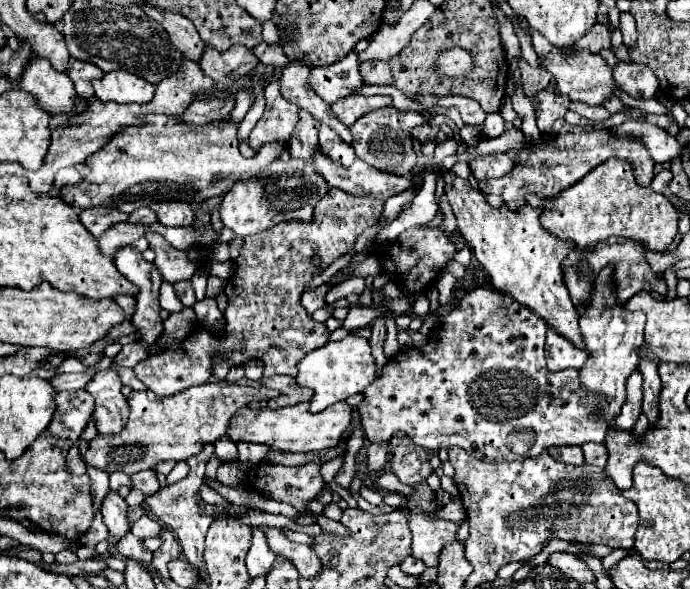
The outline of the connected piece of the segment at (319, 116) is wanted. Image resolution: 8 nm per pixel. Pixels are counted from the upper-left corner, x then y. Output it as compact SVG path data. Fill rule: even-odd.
M290 62L280 76L282 94L288 100L292 100L296 106L300 106L302 110L310 112L312 118L318 120L320 124L328 124L346 144L352 146L350 128L340 124L340 120L336 120L334 114L328 114L328 104L308 88L308 74L310 74L310 66Z

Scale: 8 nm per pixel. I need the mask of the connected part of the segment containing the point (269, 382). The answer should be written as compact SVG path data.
M272 376L272 378L262 378L262 384L268 388L280 390L280 396L276 400L270 400L270 408L280 408L280 406L292 406L296 402L308 402L312 392L310 388L300 388L296 386L292 376Z

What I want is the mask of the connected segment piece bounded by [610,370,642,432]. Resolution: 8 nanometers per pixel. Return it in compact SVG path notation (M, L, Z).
M636 370L626 380L626 400L624 400L624 406L616 414L616 420L612 420L610 426L614 426L620 432L632 432L638 416L642 414L640 406L642 406L642 376Z

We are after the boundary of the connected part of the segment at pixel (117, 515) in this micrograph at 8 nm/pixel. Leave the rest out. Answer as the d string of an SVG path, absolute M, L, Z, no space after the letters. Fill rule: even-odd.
M108 490L108 494L102 500L100 512L110 534L116 538L122 538L130 530L126 520L126 510L128 510L128 504L124 502L124 498L116 490Z

